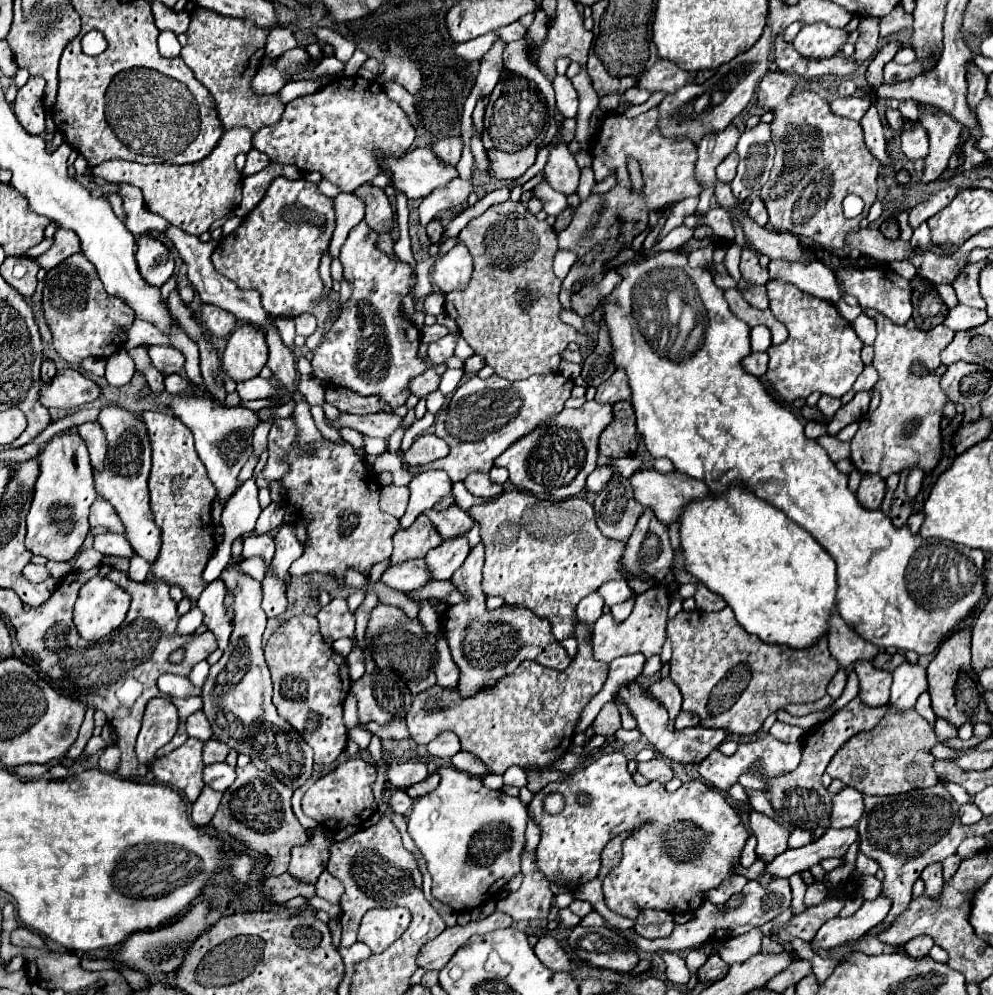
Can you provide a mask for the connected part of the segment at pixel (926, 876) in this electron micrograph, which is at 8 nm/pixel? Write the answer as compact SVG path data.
M931 863L931 865L927 865L927 867L923 869L921 879L925 881L925 895L927 895L927 897L939 895L941 885L943 885L943 875L941 875L941 871L943 871L941 863Z

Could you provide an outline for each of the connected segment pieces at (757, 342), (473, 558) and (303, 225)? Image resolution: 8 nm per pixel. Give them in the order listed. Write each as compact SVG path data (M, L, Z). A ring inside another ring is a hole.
M759 325L751 329L751 349L753 351L767 351L767 347L771 345L771 333L767 327Z
M477 543L471 549L465 563L453 573L451 581L465 595L465 599L459 605L451 605L441 617L453 661L461 671L459 689L463 695L471 695L473 691L493 685L495 679L509 675L525 659L537 661L545 667L553 667L559 671L563 671L571 661L567 651L553 637L551 623L547 619L539 619L525 607L511 609L505 605L495 611L485 609L485 595L481 591L483 551L485 551L483 543Z
M287 177L273 179L263 201L243 219L243 223L237 227L237 231L233 231L231 235L227 235L221 241L223 245L217 247L211 255L213 267L221 275L231 279L239 289L261 291L263 309L267 311L269 317L295 319L301 313L313 311L315 303L321 299L321 313L313 313L317 317L317 331L307 337L305 342L310 351L317 349L319 341L323 339L323 333L329 327L329 321L333 317L331 299L329 299L329 295L325 295L325 285L317 273L317 265L325 251L325 245L329 245L329 241L331 241L331 235L335 229L335 213L333 213L333 199L325 197L323 193L319 193L319 199L317 199L317 191L319 191L317 185L307 179L297 179L297 181L291 181Z

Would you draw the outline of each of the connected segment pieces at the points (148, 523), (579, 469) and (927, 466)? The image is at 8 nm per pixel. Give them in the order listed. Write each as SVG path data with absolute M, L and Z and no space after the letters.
M107 405L101 409L97 423L101 425L105 437L107 437L107 459L101 473L95 473L95 489L101 497L105 497L121 517L127 539L137 555L147 559L149 563L155 561L155 555L159 553L159 527L153 523L153 513L149 507L149 489L147 489L147 477L151 469L151 441L147 427L143 419L127 411L121 405Z
M595 399L585 401L579 409L563 409L559 415L555 415L555 419L551 417L547 421L547 425L537 427L529 435L515 441L503 455L499 455L495 459L495 465L505 467L509 471L509 481L519 491L527 491L527 493L533 493L533 495L549 493L555 499L569 499L569 497L577 495L585 487L587 475L591 471L595 471L597 457L599 457L599 435L607 429L611 419L613 419L613 407L607 405L607 403L599 403Z
M877 315L877 339L873 343L875 347L875 359L873 359L873 367L879 373L879 379L873 387L873 391L877 391L881 395L881 403L879 407L871 413L865 415L859 423L859 431L855 433L855 437L851 439L851 461L853 465L861 471L861 473L877 473L879 477L887 479L891 473L899 473L903 467L913 467L913 465L921 465L925 471L931 471L937 461L939 461L939 453L941 453L941 417L943 417L943 409L949 403L945 391L941 389L939 375L911 375L911 363L921 361L923 365L927 365L927 369L937 369L941 365L939 361L939 353L941 349L945 349L951 339L953 339L953 331L947 329L945 325L937 325L929 331L921 331L921 329L907 329L903 325L895 325L889 319L885 319L883 315Z

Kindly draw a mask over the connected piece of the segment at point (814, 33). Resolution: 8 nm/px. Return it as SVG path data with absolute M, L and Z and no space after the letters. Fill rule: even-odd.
M813 23L801 27L793 45L801 55L809 59L825 59L841 51L841 47L847 43L847 35L849 33L845 29L833 29L825 23Z

